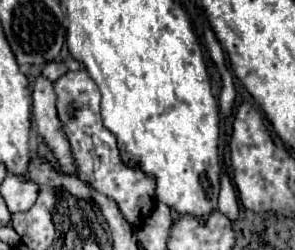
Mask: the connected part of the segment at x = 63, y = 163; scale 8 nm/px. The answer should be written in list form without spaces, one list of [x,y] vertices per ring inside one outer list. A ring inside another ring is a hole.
[[[39,76],[33,84],[33,120],[35,120],[35,130],[43,136],[45,144],[51,148],[53,156],[57,158],[59,170],[69,176],[77,176],[77,166],[71,154],[69,140],[61,128],[61,120],[57,116],[57,98],[53,84]]]

